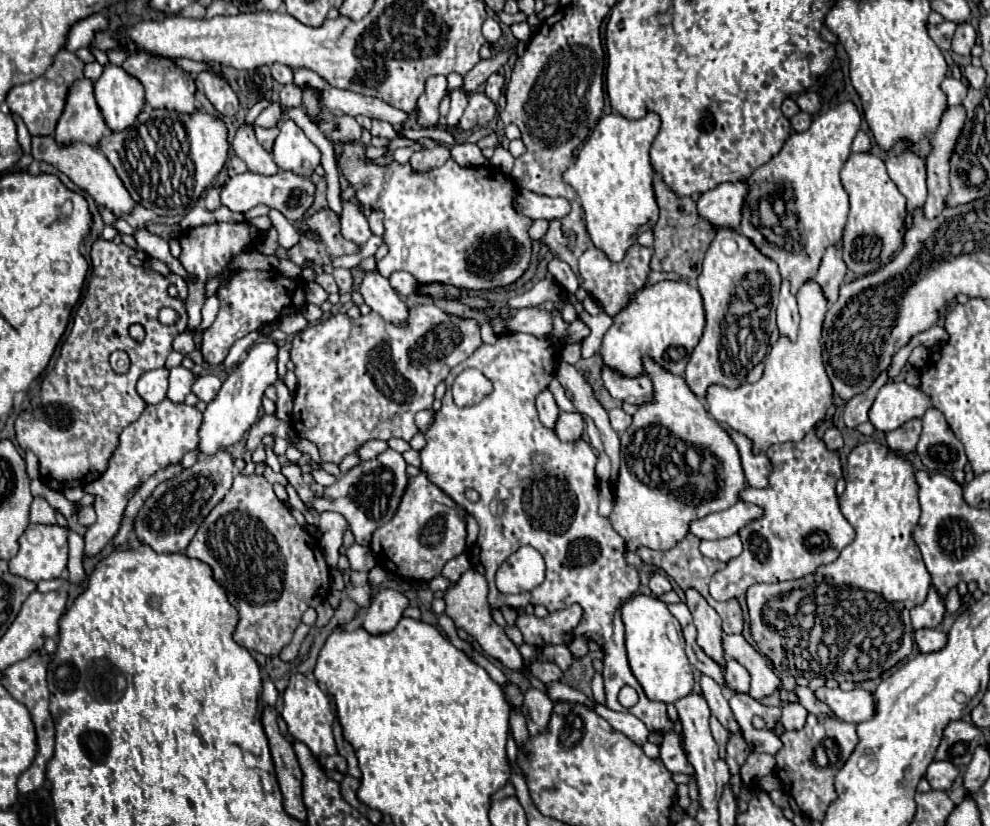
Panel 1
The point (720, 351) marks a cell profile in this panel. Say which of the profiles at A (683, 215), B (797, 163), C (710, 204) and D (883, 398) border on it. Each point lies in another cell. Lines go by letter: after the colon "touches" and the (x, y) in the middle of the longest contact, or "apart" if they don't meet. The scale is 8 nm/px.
A: touches (705, 254)
B: touches (761, 252)
C: touches (728, 228)
D: apart

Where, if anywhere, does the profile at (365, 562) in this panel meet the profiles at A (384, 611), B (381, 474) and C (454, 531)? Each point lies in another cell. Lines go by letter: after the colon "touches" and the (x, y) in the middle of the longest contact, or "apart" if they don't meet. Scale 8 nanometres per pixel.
A: apart
B: touches (361, 544)
C: touches (373, 554)

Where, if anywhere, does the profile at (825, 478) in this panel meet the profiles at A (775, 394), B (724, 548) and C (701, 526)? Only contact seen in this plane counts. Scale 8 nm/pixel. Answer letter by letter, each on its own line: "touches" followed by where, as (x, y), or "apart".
A: touches (791, 441)
B: touches (742, 549)
C: touches (756, 519)

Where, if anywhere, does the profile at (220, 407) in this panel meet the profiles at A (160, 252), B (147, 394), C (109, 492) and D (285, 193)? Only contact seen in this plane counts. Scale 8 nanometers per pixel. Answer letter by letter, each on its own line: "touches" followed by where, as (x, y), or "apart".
A: apart
B: apart
C: touches (198, 430)
D: apart

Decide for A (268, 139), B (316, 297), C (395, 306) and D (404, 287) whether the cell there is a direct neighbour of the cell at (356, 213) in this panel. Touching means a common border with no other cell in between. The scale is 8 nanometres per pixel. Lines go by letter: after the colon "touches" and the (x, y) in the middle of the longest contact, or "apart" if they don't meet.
A: apart
B: apart
C: apart
D: apart

